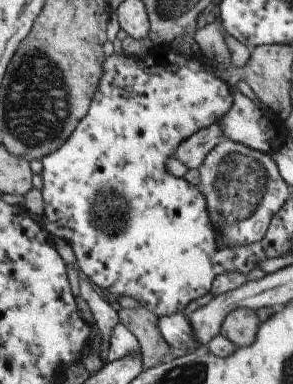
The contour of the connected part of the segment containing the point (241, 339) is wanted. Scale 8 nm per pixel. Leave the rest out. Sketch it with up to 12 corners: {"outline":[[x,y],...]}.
{"outline":[[239,307],[220,334],[241,348],[252,345],[261,326],[253,309]]}

